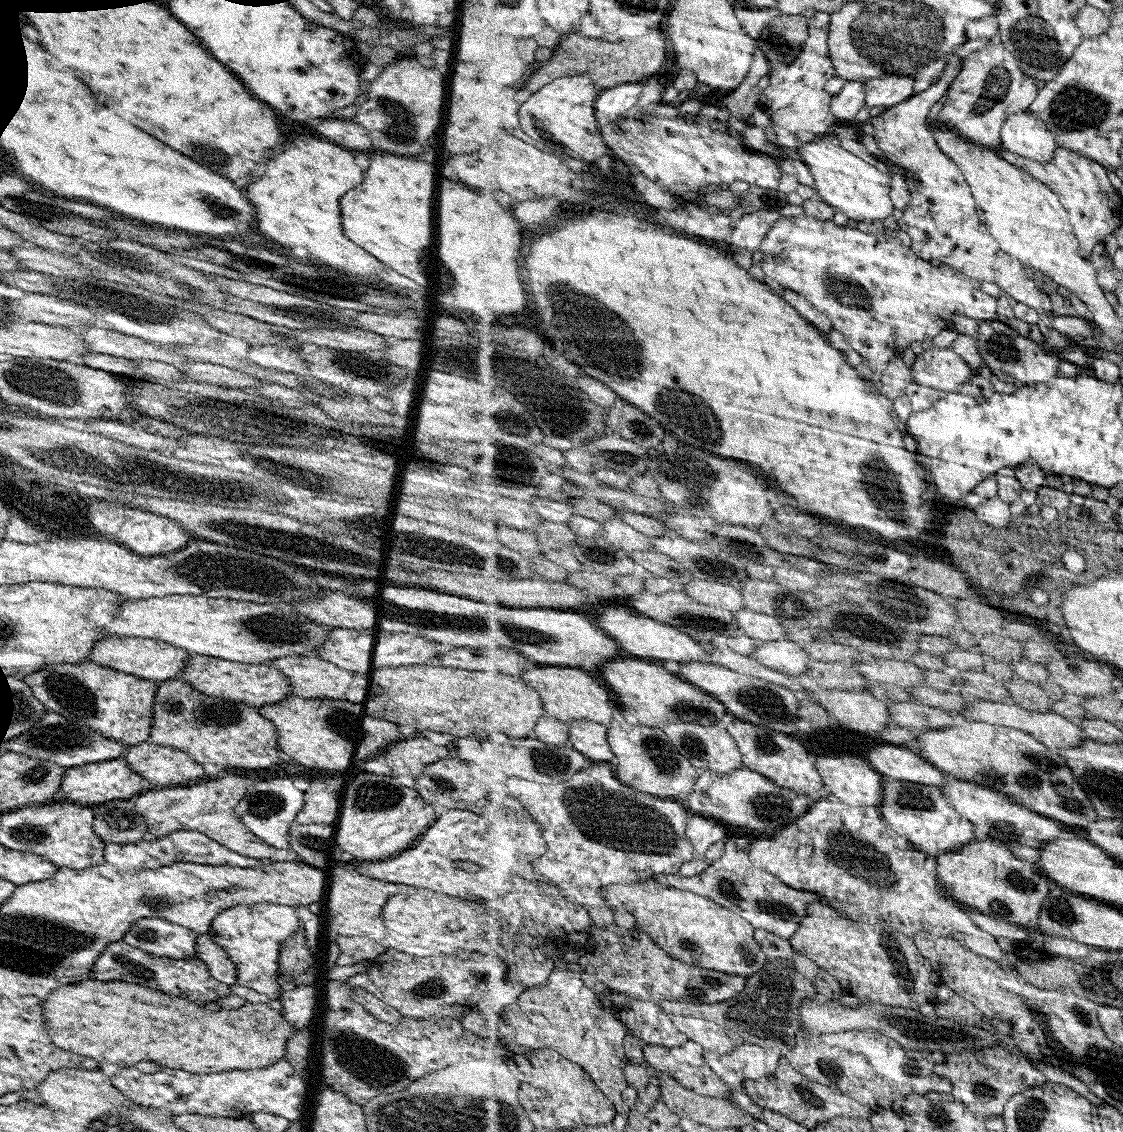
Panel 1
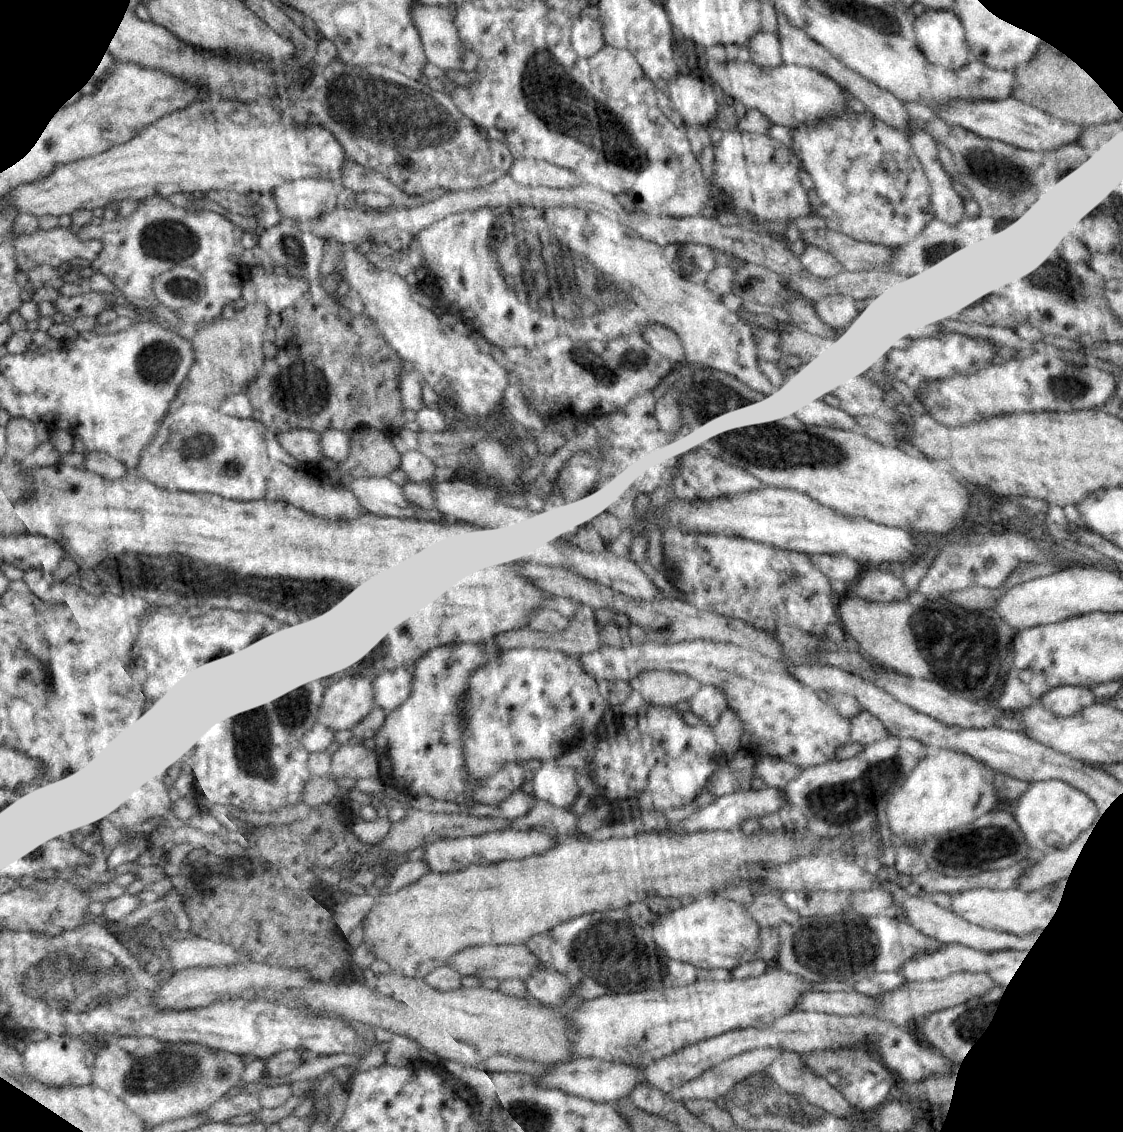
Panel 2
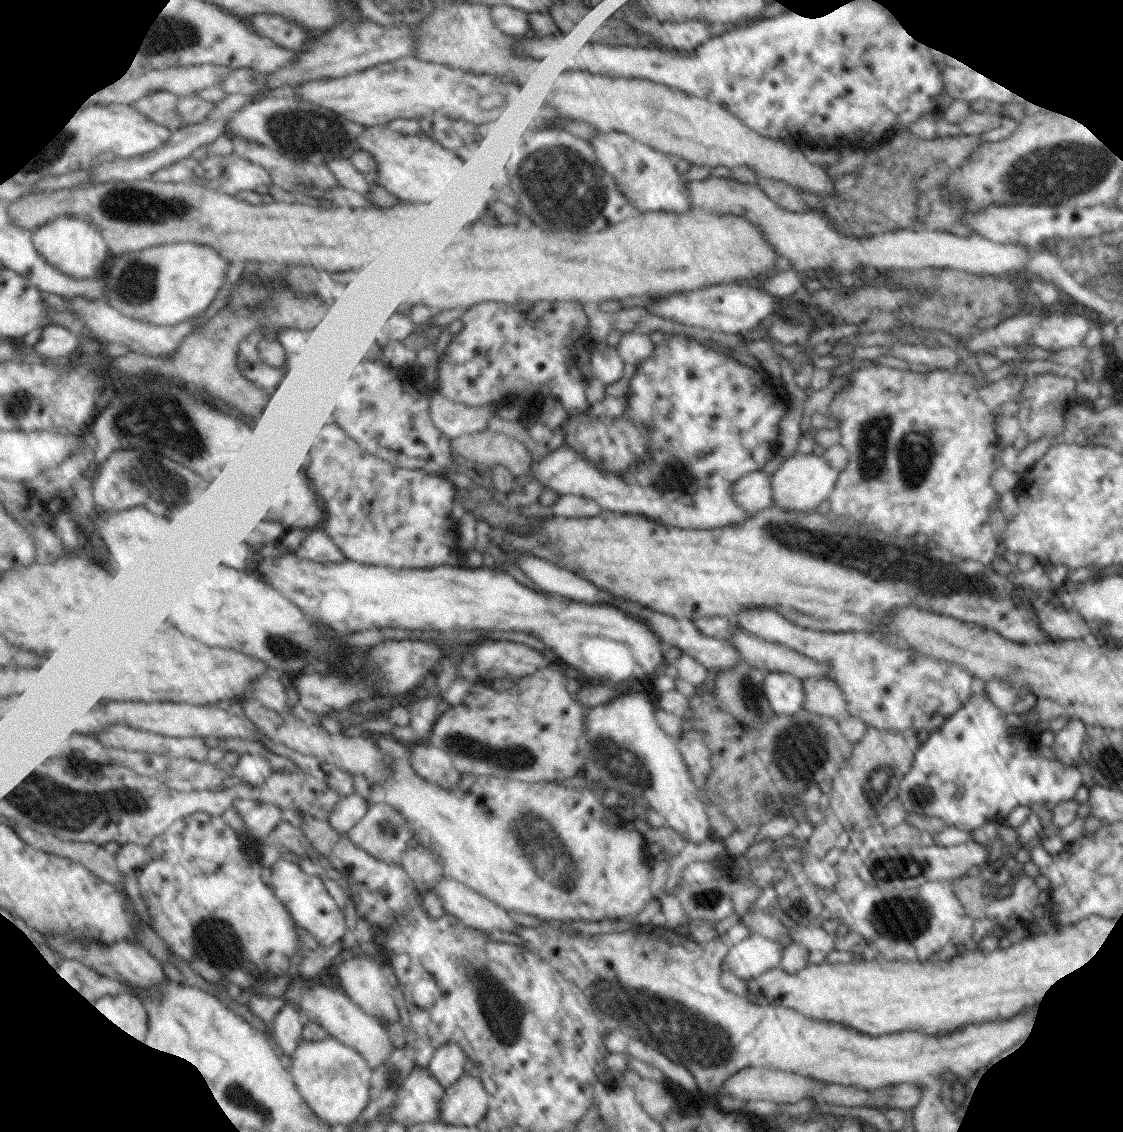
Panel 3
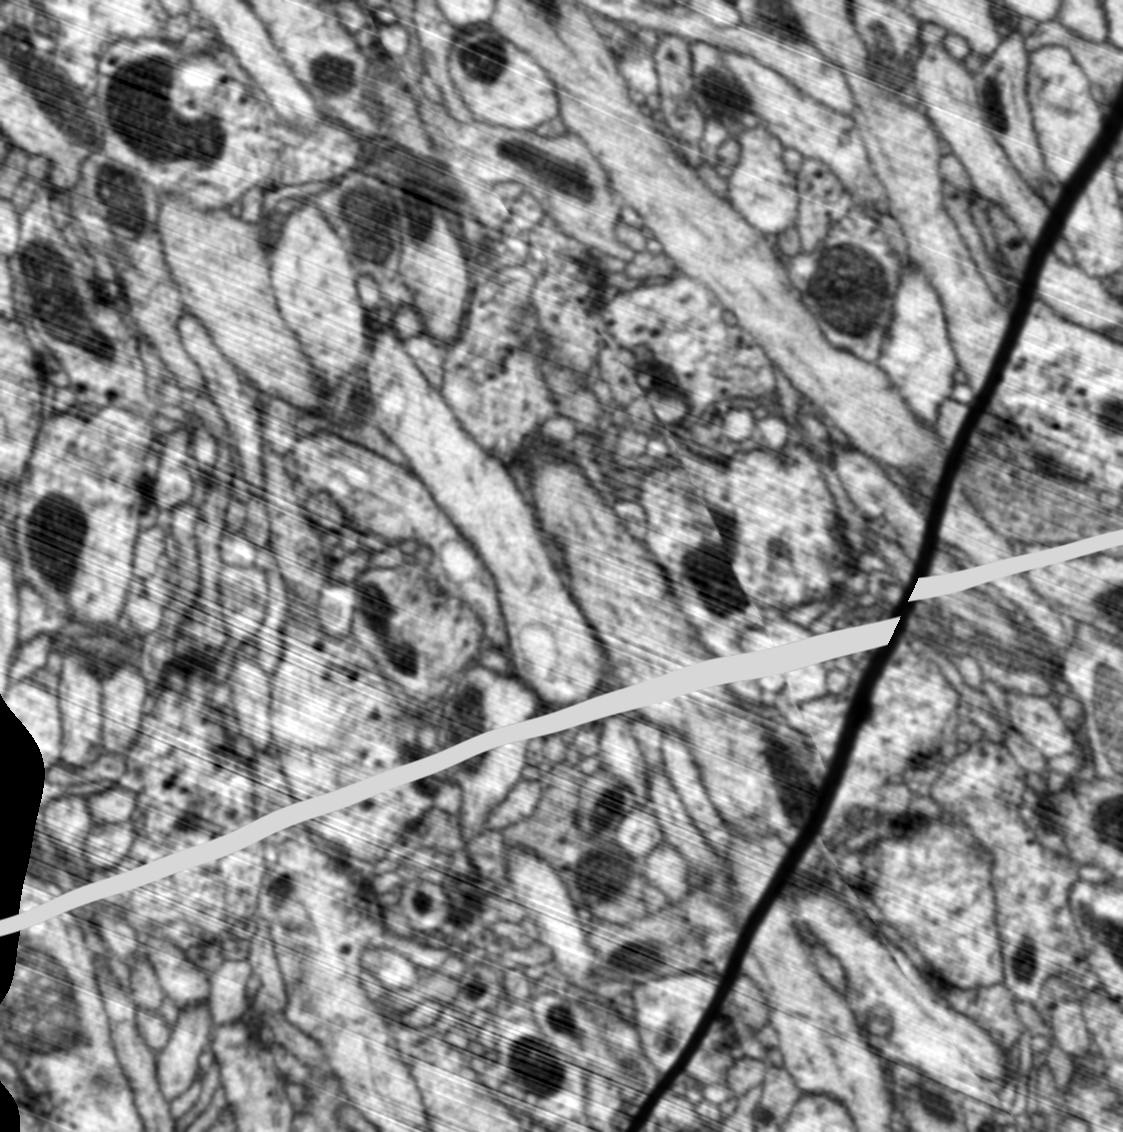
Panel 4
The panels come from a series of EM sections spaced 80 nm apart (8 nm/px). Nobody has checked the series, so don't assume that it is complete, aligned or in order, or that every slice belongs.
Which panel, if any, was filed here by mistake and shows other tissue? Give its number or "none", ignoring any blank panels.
1

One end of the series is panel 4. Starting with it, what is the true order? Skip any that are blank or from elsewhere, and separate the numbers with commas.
4, 3, 2

